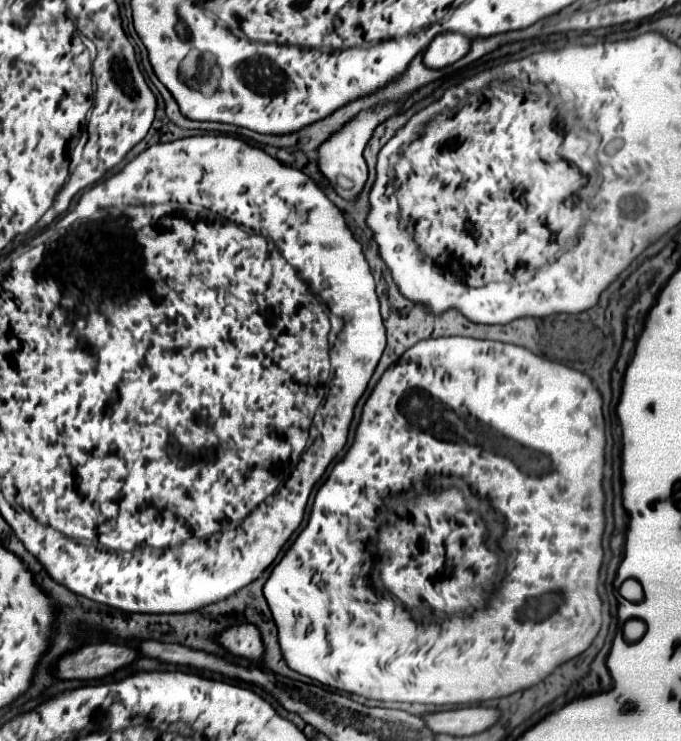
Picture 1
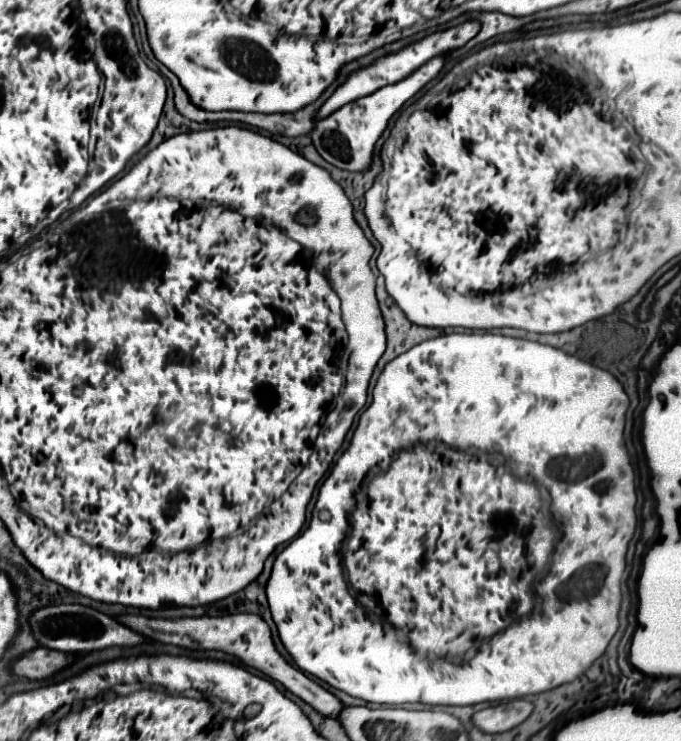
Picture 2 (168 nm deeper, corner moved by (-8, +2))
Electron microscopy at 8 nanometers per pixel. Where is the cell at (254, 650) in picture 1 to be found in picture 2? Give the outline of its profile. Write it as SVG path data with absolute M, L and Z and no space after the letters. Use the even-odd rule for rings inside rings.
M235 613L235 615L225 615L225 617L179 617L179 619L151 619L151 617L143 617L143 615L117 615L115 621L129 627L131 631L135 631L147 639L159 641L159 643L171 643L171 645L179 645L179 647L187 647L187 649L217 649L217 651L235 655L245 665L255 667L261 673L265 673L267 677L285 685L291 693L301 697L305 703L309 703L313 709L317 709L325 717L337 719L345 707L333 693L329 693L327 689L323 689L321 685L317 685L315 681L305 677L303 671L291 667L277 653L273 639L271 639L271 631L259 615Z

